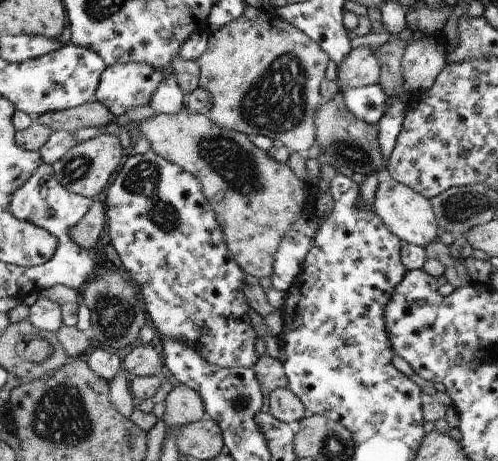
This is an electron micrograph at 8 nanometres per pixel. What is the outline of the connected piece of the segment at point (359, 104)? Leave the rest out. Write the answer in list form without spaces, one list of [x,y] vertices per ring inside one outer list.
[[[379,83],[366,87],[343,87],[339,91],[344,94],[347,108],[357,118],[377,125],[385,114],[387,96]]]

